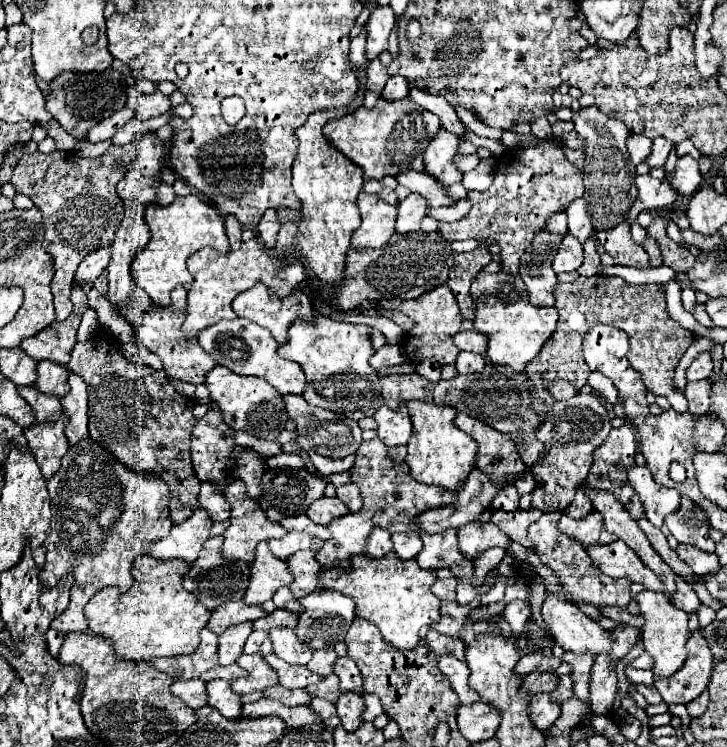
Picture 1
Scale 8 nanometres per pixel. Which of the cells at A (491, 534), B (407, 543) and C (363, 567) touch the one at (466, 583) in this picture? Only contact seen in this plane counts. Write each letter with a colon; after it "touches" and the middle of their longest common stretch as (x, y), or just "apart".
A: touches (459, 549)
B: touches (422, 544)
C: touches (422, 567)

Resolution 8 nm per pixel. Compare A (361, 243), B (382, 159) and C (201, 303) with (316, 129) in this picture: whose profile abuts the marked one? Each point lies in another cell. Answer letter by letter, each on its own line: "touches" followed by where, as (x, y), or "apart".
A: touches (360, 219)
B: touches (339, 149)
C: touches (277, 255)

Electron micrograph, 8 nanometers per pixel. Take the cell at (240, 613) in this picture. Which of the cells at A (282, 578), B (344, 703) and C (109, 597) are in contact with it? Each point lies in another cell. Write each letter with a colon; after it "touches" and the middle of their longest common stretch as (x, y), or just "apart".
A: touches (250, 604)
B: apart
C: touches (208, 618)

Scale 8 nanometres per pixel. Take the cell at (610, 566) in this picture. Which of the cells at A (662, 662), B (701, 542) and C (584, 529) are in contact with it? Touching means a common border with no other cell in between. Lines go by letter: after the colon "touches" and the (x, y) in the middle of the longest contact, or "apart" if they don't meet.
A: touches (655, 591)
B: apart
C: touches (600, 543)

